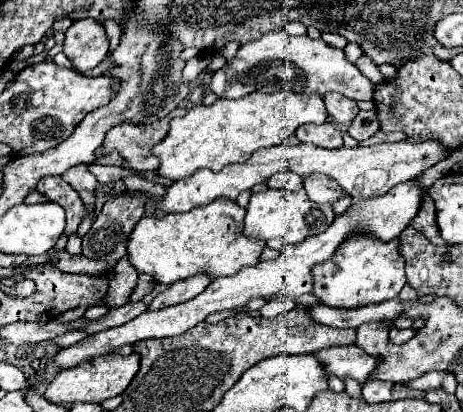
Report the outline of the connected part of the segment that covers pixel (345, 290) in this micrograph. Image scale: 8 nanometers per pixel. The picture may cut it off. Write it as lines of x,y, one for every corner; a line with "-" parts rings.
353,236
347,244
335,252
335,256
323,264
313,266
313,294
329,306
361,308
373,302
385,302
397,298
405,286
405,260
397,252
397,240
379,242
371,236

